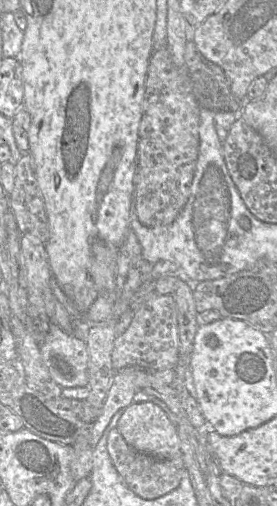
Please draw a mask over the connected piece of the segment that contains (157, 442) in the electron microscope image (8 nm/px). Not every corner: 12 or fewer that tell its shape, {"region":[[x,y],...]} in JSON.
{"region":[[152,402],[131,403],[116,428],[134,450],[180,456],[177,430]]}

